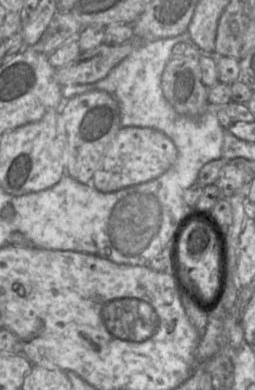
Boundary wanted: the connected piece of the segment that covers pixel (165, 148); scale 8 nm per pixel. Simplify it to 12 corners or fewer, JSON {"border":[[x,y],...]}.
{"border":[[121,126],[90,184],[114,192],[174,164],[174,142]]}

